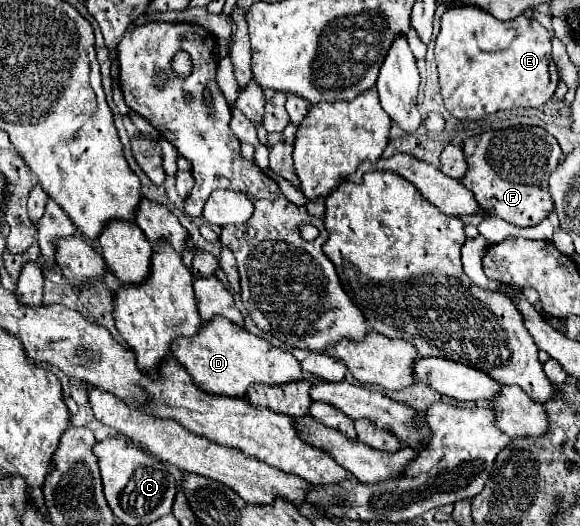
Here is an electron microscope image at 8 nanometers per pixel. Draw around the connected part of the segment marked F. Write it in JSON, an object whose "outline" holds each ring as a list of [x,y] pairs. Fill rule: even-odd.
{"outline":[[[514,126],[470,136],[462,144],[468,172],[462,184],[474,194],[478,206],[488,216],[498,216],[514,226],[526,228],[540,224],[552,210],[554,202],[548,190],[548,178],[558,168],[562,150],[554,136],[538,126]]]}

